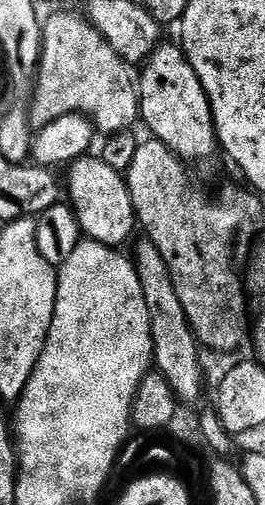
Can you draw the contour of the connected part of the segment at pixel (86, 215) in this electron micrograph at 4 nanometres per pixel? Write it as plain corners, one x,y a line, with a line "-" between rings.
93,154
79,156
69,165
67,172
70,173
66,180
64,176
64,192
70,195
68,203
74,209
81,235
85,239
95,240
97,244
121,249
121,244
136,232
134,211
123,173
112,170
112,166
104,166
104,162
100,162

